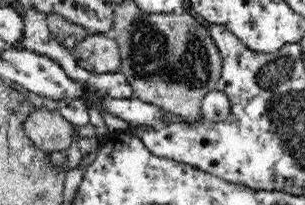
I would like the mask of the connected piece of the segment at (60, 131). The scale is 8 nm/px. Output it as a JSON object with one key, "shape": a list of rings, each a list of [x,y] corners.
{"shape":[[[48,108],[34,110],[28,119],[23,122],[23,129],[35,148],[40,148],[46,153],[66,151],[72,142],[72,124],[61,116],[59,110],[49,110]]]}

